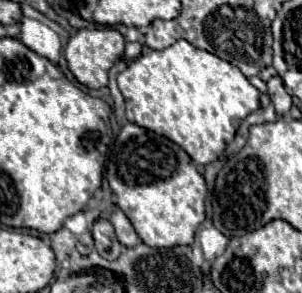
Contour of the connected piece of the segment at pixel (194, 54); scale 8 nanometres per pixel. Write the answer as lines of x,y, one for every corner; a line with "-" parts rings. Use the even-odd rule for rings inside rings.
179,39
161,51
133,59
119,75
127,119
183,147
193,163
209,165
233,141
241,121
259,109
259,91
229,61

